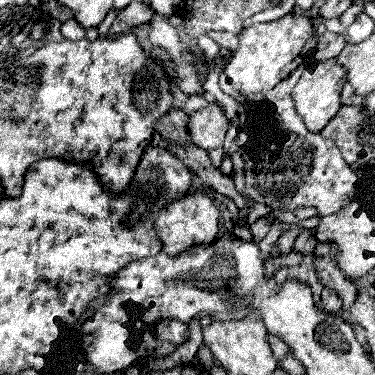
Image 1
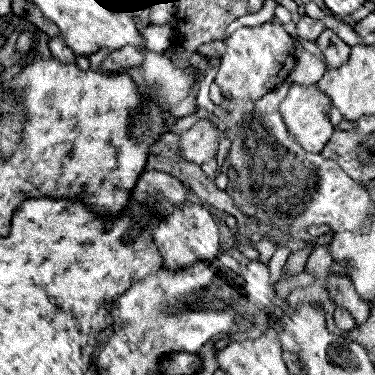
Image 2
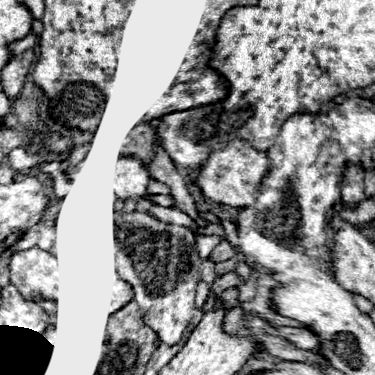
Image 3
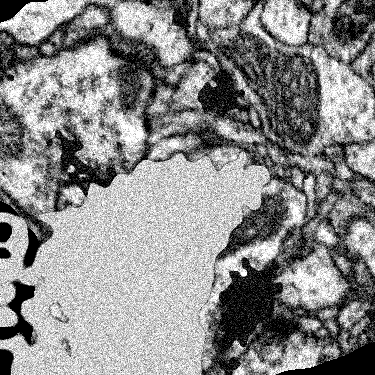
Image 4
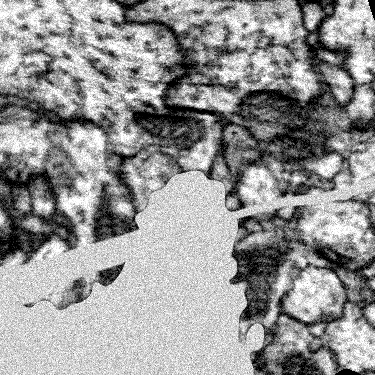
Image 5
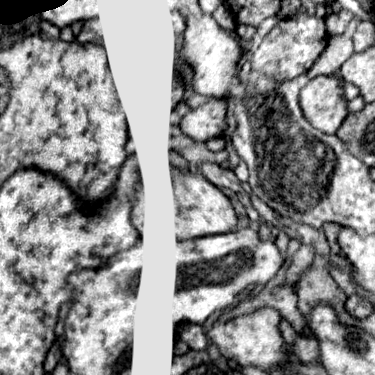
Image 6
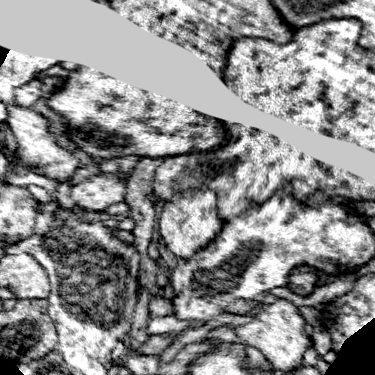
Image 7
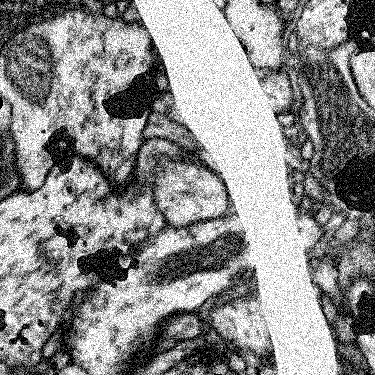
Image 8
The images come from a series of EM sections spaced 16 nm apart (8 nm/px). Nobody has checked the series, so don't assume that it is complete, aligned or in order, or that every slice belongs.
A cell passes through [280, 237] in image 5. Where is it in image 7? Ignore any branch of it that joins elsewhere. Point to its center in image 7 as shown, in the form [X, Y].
[95, 292]

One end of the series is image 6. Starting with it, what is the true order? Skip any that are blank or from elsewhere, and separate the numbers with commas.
6, 8, 4, 7, 2, 1, 3, 5

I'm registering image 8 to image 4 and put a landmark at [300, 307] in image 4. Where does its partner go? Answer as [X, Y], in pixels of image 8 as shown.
[233, 342]

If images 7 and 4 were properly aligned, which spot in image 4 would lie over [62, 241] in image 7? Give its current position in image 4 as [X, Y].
[248, 54]

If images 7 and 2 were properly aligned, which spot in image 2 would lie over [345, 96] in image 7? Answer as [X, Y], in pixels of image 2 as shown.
[36, 305]

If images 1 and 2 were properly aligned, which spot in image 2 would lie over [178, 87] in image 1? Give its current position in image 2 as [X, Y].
[173, 112]

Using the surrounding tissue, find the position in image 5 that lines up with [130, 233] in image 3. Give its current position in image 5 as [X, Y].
[272, 247]

